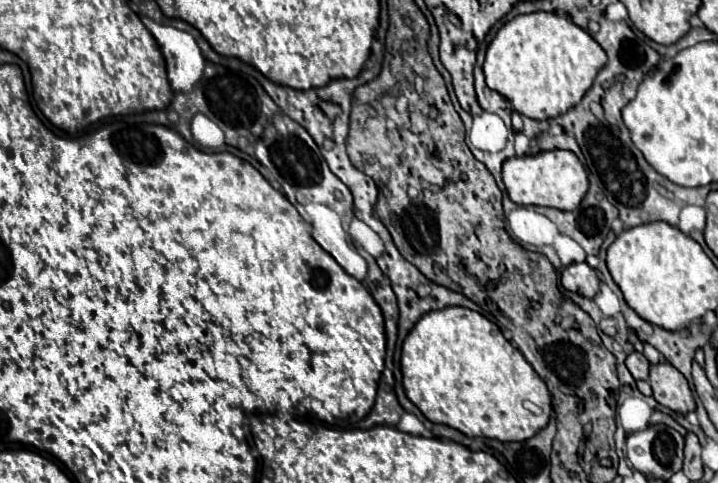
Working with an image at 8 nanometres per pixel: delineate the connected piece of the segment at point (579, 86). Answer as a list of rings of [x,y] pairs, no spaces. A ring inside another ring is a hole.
[[[533,12],[533,14],[515,16],[513,20],[501,26],[501,30],[487,48],[483,70],[485,70],[487,86],[499,92],[503,98],[507,98],[519,114],[529,116],[533,120],[549,120],[575,108],[589,92],[595,76],[605,64],[607,64],[607,54],[603,52],[603,48],[569,18],[557,16],[553,12]]]

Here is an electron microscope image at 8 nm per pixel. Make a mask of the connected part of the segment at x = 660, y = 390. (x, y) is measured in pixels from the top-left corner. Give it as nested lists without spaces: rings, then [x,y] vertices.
[[[669,362],[651,366],[649,384],[653,388],[653,398],[661,406],[673,412],[679,412],[683,416],[689,412],[695,412],[695,400],[685,376],[677,368],[673,368]]]

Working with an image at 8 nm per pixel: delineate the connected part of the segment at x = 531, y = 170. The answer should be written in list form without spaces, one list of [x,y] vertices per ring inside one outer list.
[[[565,150],[541,152],[535,156],[523,156],[523,158],[517,158],[517,156],[509,158],[503,164],[503,184],[507,188],[509,198],[515,204],[549,206],[565,212],[579,208],[583,196],[589,190],[589,180],[583,164],[573,152],[565,152]]]

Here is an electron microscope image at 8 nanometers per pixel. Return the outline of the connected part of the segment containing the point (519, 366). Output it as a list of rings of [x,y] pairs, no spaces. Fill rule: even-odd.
[[[451,306],[451,308],[443,308],[443,310],[435,310],[435,312],[429,312],[425,314],[415,326],[413,330],[409,332],[409,336],[405,338],[403,342],[403,354],[401,354],[401,372],[403,372],[403,386],[405,386],[405,394],[407,398],[423,412],[423,416],[435,424],[445,424],[449,428],[455,428],[467,436],[485,436],[485,438],[495,438],[495,440],[501,440],[501,442],[515,442],[515,440],[527,440],[527,436],[535,436],[535,432],[539,432],[539,428],[545,428],[549,418],[551,418],[551,412],[553,412],[553,396],[547,388],[547,384],[537,376],[537,372],[531,368],[531,364],[523,358],[523,354],[509,342],[505,340],[505,336],[501,334],[501,330],[497,328],[497,324],[489,322],[485,316],[481,316],[479,312],[473,312],[473,310],[467,310],[467,308],[461,308],[461,306]],[[527,402],[529,404],[535,404],[541,412],[535,414],[527,408]]]

